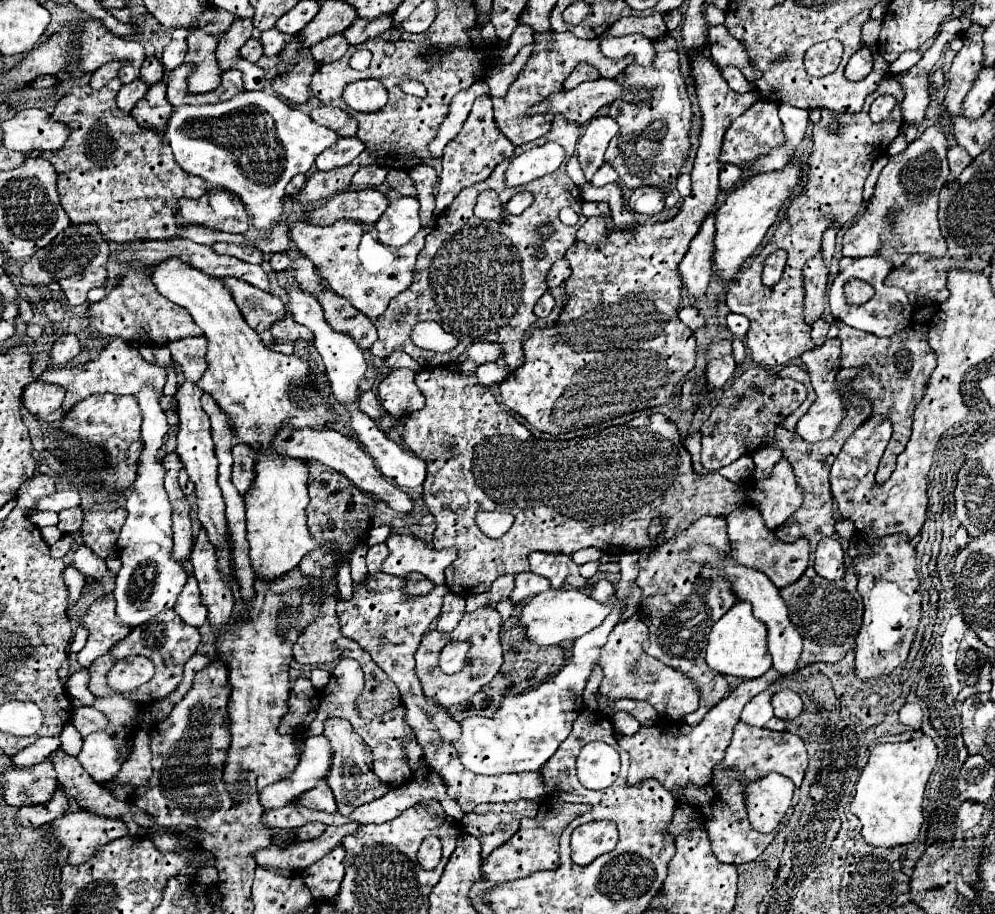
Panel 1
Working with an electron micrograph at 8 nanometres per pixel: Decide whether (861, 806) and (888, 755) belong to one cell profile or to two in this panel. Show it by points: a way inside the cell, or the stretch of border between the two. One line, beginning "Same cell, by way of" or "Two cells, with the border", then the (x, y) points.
Same cell, by way of (874, 781)

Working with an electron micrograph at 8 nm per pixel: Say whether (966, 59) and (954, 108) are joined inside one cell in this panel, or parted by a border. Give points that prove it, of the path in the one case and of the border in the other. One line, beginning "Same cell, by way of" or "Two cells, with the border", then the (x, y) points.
Same cell, by way of (958, 83)

